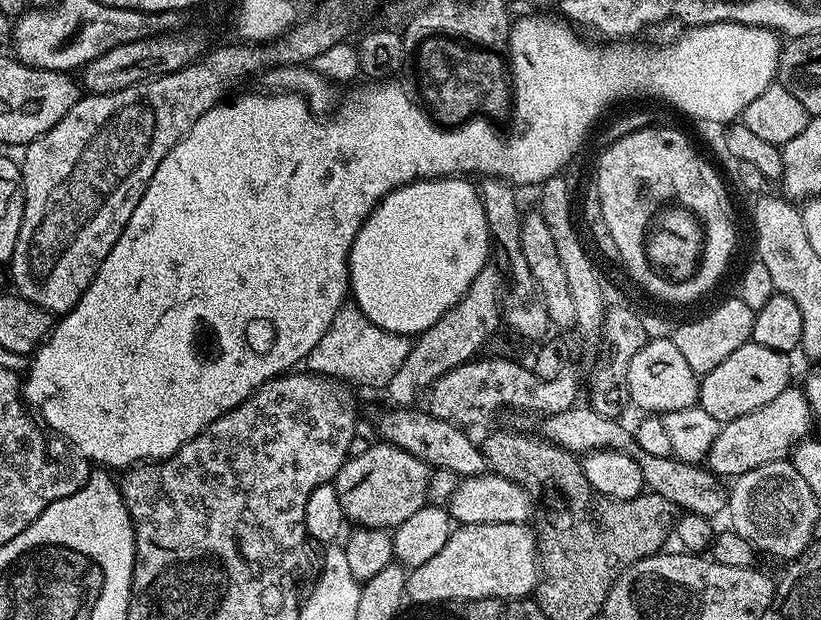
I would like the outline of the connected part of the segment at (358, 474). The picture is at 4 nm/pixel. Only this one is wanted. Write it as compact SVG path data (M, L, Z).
M387 442L379 443L370 445L365 452L349 455L348 461L338 470L334 485L345 521L353 520L353 525L361 528L395 530L428 504L430 469L414 458L414 454L406 454L406 450Z

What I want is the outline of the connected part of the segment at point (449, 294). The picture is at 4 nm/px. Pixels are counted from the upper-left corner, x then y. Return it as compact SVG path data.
M441 178L439 180L416 180L413 184L407 184L401 188L395 188L390 194L386 194L380 204L366 218L366 222L358 230L358 234L352 243L352 249L348 255L348 286L351 299L360 313L374 326L378 326L387 332L393 332L399 336L415 338L421 332L430 330L440 318L445 316L457 302L464 297L466 290L470 290L470 282L478 278L478 274L489 263L488 244L490 248L490 237L486 226L486 210L482 210L480 193L477 185L471 184L468 178Z

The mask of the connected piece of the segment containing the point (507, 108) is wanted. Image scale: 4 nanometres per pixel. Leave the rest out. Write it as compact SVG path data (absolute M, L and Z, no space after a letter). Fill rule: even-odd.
M432 37L416 50L418 74L423 84L421 101L428 107L432 119L441 127L460 127L479 114L505 121L511 115L512 90L503 55L462 42L450 45L453 48L444 44L443 37ZM453 57L456 57L456 69L451 61Z

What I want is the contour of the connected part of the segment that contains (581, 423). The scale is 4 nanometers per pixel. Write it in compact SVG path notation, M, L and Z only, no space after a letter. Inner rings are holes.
M577 406L553 416L545 416L542 424L544 424L542 429L544 439L557 444L559 448L565 448L567 452L587 454L596 452L599 448L613 448L634 457L642 470L645 489L666 498L681 513L693 512L699 516L716 518L719 512L721 515L727 509L728 488L721 477L709 472L707 467L700 464L687 464L673 455L657 458L654 454L646 454L646 450L637 446L635 435L629 429L627 432L620 425L622 423L619 419L604 417L591 406L584 406L584 408Z

